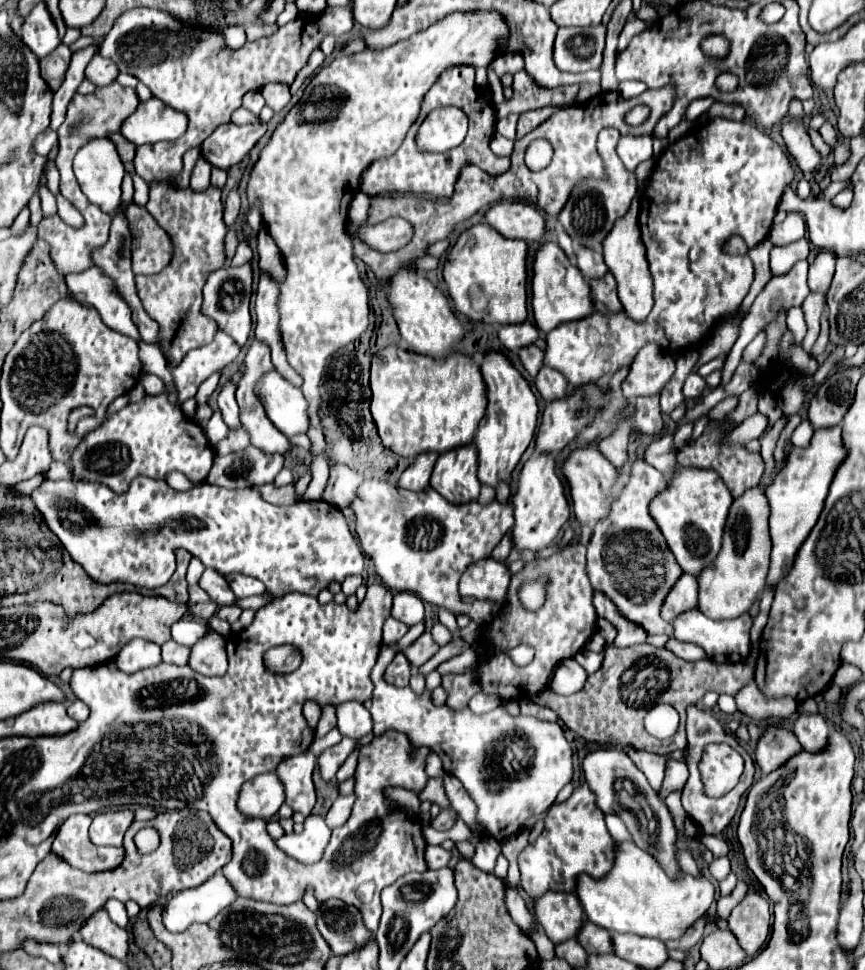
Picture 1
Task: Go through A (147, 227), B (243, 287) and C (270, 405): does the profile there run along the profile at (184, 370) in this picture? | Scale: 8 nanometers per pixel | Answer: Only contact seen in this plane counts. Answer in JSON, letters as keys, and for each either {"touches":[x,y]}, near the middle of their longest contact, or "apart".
{"A":"apart","B":{"touches":[230,336]},"C":"apart"}

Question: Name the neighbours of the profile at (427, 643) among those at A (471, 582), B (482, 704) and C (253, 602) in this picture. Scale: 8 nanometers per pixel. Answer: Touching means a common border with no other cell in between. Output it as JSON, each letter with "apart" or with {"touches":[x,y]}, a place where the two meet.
{"A":"apart","B":"apart","C":"apart"}

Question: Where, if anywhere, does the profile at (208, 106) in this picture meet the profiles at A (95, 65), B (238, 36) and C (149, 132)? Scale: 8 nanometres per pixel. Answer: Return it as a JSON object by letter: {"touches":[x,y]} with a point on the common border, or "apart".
{"A":{"touches":[109,59]},"B":{"touches":[228,45]},"C":{"touches":[173,109]}}

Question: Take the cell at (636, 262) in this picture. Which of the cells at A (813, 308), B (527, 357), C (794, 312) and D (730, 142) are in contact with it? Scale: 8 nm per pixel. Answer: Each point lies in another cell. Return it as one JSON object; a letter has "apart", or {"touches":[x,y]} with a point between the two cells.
{"A":"apart","B":"apart","C":"apart","D":{"touches":[648,268]}}

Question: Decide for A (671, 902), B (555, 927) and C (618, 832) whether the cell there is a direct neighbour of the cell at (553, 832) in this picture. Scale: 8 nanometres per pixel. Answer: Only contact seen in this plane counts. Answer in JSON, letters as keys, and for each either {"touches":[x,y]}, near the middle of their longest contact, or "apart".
{"A":{"touches":[592,875]},"B":{"touches":[552,890]},"C":{"touches":[607,829]}}

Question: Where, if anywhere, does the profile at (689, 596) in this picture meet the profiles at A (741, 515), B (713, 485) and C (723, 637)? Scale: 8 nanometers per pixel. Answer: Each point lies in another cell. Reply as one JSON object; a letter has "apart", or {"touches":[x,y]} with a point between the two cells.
{"A":{"touches":[697,591]},"B":{"touches":[690,573]},"C":{"touches":[682,611]}}

